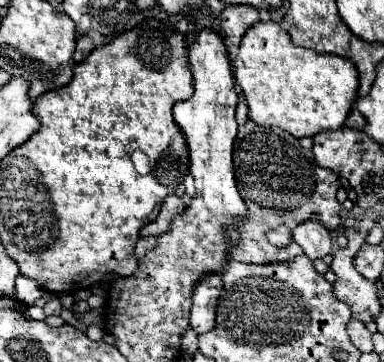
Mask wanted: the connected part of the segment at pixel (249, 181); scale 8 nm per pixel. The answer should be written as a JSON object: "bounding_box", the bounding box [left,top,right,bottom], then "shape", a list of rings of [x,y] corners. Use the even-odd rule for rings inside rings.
{"bounding_box":[229,93,341,265],"shape":[[[239,93],[239,103],[237,103],[237,123],[239,123],[239,133],[237,133],[235,141],[247,141],[247,145],[245,145],[245,149],[243,149],[243,145],[241,145],[241,149],[235,149],[235,147],[239,146],[235,146],[234,143],[233,163],[235,176],[239,187],[241,187],[241,197],[243,197],[247,209],[249,209],[249,217],[245,217],[241,221],[239,241],[235,245],[229,245],[229,255],[231,255],[231,259],[241,261],[241,263],[257,263],[257,265],[287,263],[289,259],[295,259],[297,255],[301,255],[303,249],[297,243],[291,243],[285,249],[273,247],[267,241],[265,233],[269,229],[281,225],[281,223],[295,229],[295,225],[299,225],[299,223],[303,223],[307,219],[319,219],[327,229],[337,229],[341,225],[341,221],[339,221],[341,205],[335,199],[335,193],[341,187],[339,177],[333,171],[327,171],[327,169],[319,167],[315,163],[315,159],[313,159],[313,153],[309,149],[303,149],[293,135],[285,133],[279,127],[259,127],[259,125],[255,125],[249,119],[249,111],[247,111],[247,105],[245,105],[245,99],[243,99],[241,93]]]}

